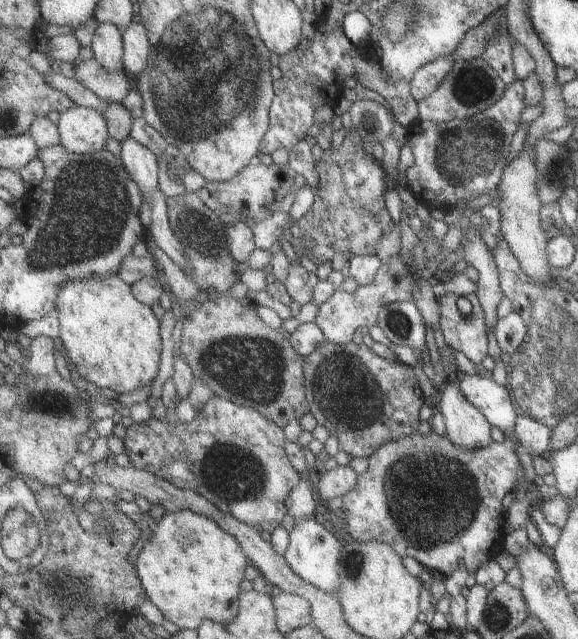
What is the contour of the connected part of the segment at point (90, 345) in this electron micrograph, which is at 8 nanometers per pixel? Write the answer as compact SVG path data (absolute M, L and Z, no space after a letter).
M117 273L106 278L77 278L67 282L62 294L59 294L56 313L60 318L60 338L64 342L64 353L67 354L70 366L77 368L81 377L101 389L114 390L124 399L143 384L153 383L163 352L159 320L148 305L134 298L131 285L123 282Z

